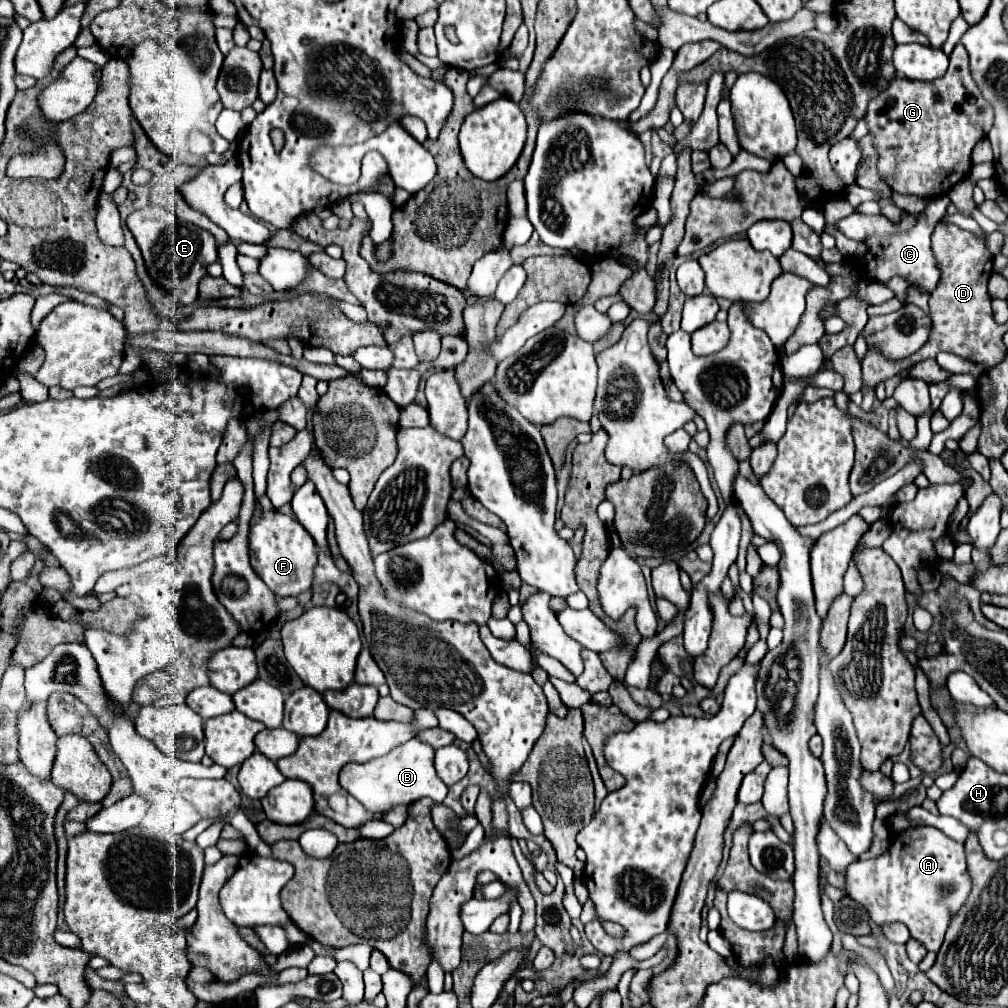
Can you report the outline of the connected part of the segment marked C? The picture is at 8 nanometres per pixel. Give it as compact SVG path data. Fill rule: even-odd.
M944 194L942 198L934 198L930 200L928 208L922 212L918 224L906 232L906 234L896 234L896 236L882 236L882 238L868 238L866 246L868 252L864 258L856 260L856 270L862 272L860 276L866 280L876 280L876 282L886 282L892 276L904 276L912 286L922 286L926 292L932 292L938 286L940 280L940 270L938 270L938 262L932 254L932 246L930 246L930 236L934 232L934 226L944 218L946 214L946 206L950 204L950 198ZM884 264L884 270L882 270ZM866 272L866 274L864 274Z

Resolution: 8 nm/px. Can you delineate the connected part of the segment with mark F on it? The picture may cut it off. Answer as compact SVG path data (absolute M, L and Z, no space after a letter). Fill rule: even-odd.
M276 508L262 510L258 522L250 526L248 542L252 568L276 596L298 596L312 586L314 566L318 564L318 550L314 538L308 534L306 528L302 528L298 520L288 514L282 514Z

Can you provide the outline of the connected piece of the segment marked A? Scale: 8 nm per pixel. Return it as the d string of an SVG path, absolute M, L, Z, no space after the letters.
M910 826L910 830L892 834L888 850L878 858L852 862L844 876L844 888L850 898L868 908L870 918L878 926L902 922L926 950L938 952L950 918L970 894L964 844L944 836L938 828Z

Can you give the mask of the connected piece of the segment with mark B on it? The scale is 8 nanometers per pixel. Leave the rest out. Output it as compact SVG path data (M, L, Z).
M418 738L394 748L386 756L374 758L364 764L346 764L340 770L340 786L366 806L374 816L382 816L396 806L410 806L414 800L430 796L434 802L442 802L448 788L440 782L434 770L434 748Z

